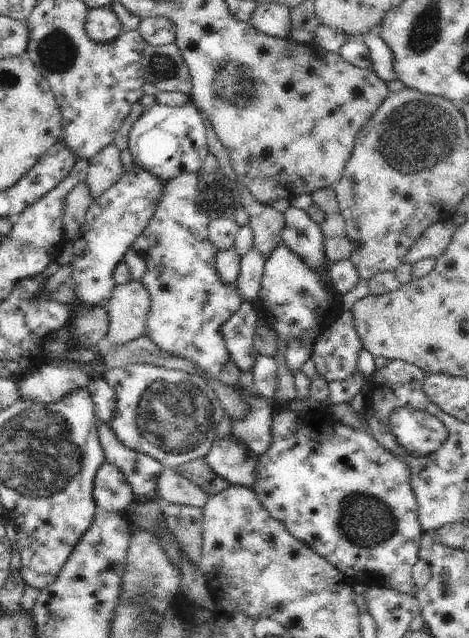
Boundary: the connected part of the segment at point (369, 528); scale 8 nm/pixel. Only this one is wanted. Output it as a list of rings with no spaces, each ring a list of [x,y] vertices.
[[[277,405],[273,409],[271,432],[273,442],[271,448],[263,454],[256,466],[257,480],[252,490],[256,493],[257,500],[267,508],[267,512],[282,522],[285,528],[291,532],[297,540],[308,544],[317,554],[320,554],[329,564],[340,570],[344,576],[355,583],[364,584],[367,587],[384,586],[394,588],[402,593],[415,593],[415,584],[412,578],[413,565],[419,560],[419,549],[421,548],[421,538],[423,532],[418,517],[417,499],[413,487],[411,486],[411,472],[407,462],[400,456],[391,454],[389,450],[383,448],[372,434],[353,429],[349,425],[341,424],[337,418],[333,417],[330,409],[307,410],[307,412],[294,412],[291,408]]]

